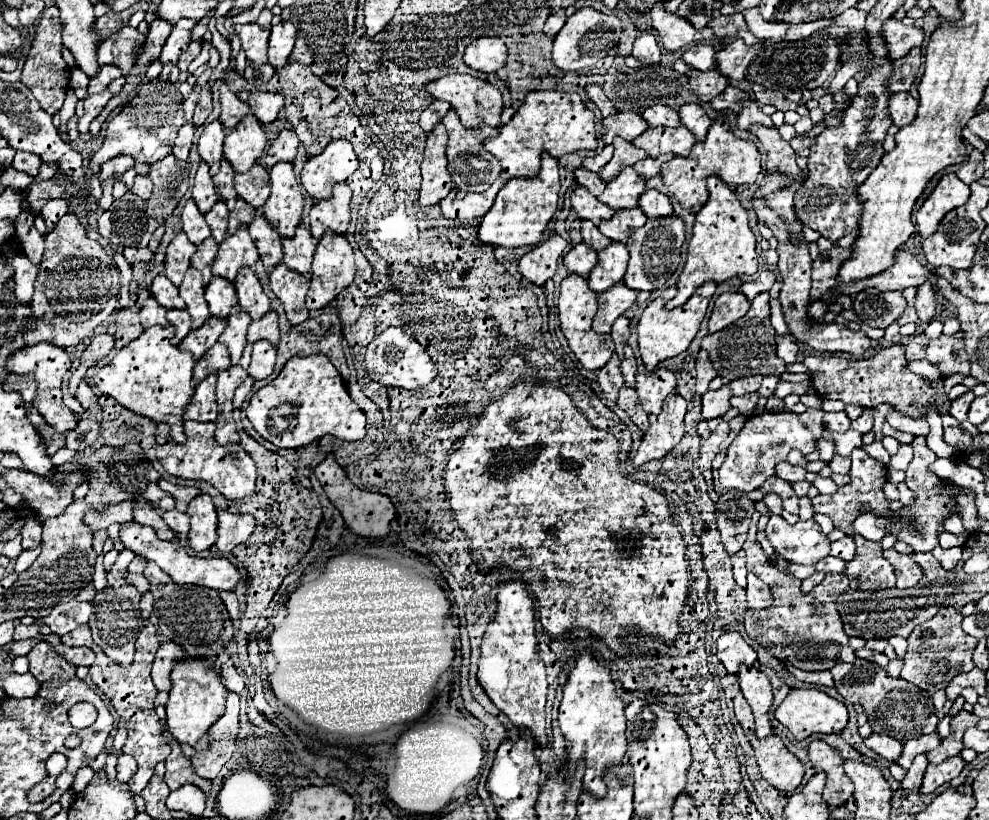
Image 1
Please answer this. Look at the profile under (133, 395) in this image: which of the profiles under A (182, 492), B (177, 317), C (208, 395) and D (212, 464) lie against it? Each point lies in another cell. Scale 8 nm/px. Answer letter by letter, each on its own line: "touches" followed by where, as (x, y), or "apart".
A: apart
B: touches (174, 334)
C: touches (189, 402)
D: touches (171, 436)

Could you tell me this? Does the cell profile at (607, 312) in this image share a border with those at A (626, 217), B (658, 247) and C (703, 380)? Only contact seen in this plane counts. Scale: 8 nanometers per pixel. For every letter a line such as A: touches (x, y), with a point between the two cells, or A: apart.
A: apart
B: touches (629, 286)
C: apart

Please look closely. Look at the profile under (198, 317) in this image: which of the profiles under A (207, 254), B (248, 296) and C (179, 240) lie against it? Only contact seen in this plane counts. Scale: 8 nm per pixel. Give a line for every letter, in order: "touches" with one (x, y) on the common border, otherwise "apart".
A: touches (200, 272)
B: apart
C: touches (183, 275)

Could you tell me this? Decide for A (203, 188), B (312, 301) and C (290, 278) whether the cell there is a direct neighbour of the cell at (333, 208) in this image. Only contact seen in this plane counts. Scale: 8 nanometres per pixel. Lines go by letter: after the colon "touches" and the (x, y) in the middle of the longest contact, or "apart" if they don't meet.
A: apart
B: touches (331, 231)
C: apart

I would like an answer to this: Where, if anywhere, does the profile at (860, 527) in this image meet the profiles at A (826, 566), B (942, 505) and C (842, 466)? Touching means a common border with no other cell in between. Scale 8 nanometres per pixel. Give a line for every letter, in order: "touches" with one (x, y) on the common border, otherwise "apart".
A: apart
B: touches (887, 524)
C: apart

